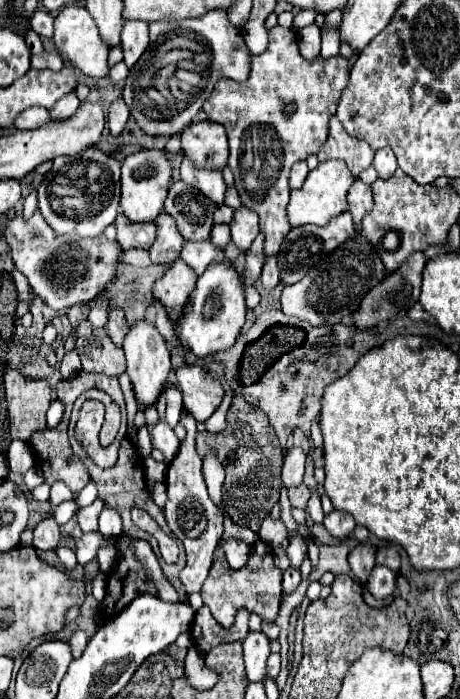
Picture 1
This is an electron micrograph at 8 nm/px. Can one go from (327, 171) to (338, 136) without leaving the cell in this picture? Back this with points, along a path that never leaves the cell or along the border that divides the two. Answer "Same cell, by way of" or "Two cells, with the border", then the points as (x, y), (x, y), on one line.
Two cells, with the border (320, 162), (335, 159), (343, 160), (347, 162), (353, 175), (358, 178)

